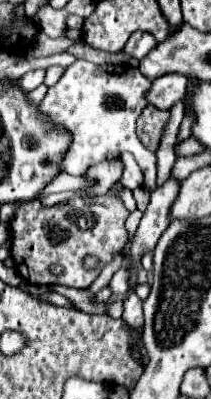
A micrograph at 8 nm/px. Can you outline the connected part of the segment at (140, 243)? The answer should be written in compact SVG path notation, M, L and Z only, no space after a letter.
M167 179L167 183L159 189L155 189L151 193L151 201L149 201L149 207L139 223L139 229L133 237L133 243L131 243L131 259L133 259L133 277L131 277L131 283L135 283L135 267L139 267L139 259L141 259L141 253L147 251L147 249L153 249L161 237L161 233L167 229L169 225L169 211L171 211L171 205L173 201L177 199L179 195L179 185L181 181L179 179Z

